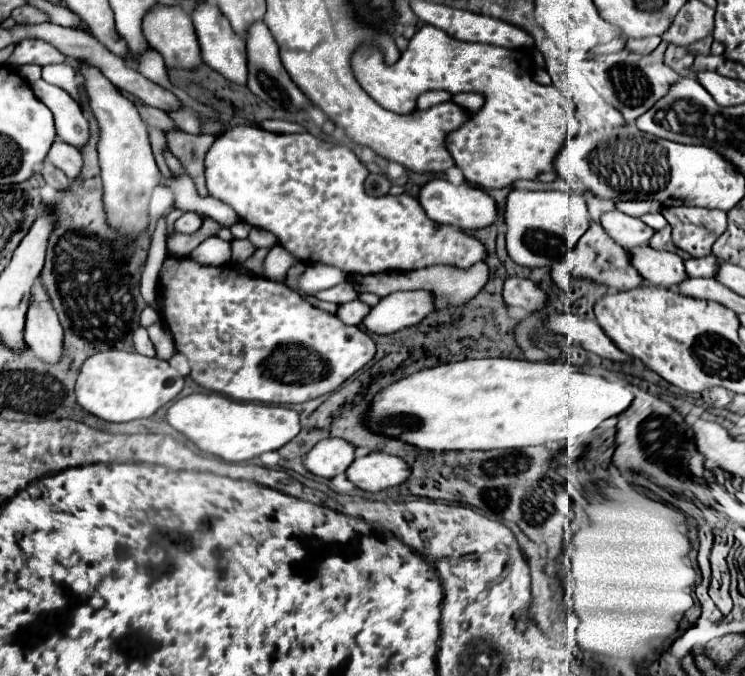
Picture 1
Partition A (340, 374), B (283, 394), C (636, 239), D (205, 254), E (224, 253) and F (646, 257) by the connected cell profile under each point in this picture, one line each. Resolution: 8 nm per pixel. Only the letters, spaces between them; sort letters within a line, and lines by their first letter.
A B
C
D E
F

